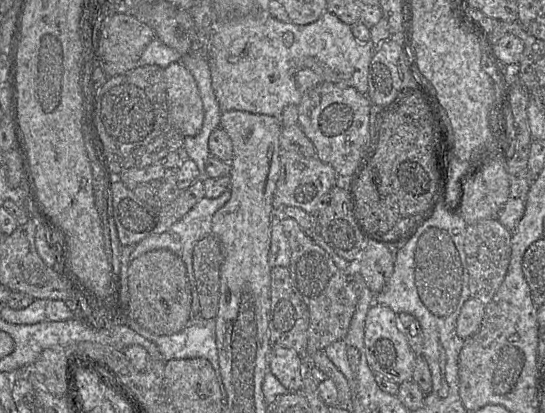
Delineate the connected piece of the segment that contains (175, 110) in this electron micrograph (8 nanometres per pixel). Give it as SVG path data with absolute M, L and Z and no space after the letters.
M176 61L164 69L164 78L172 125L183 137L195 136L201 129L204 112L192 74Z

